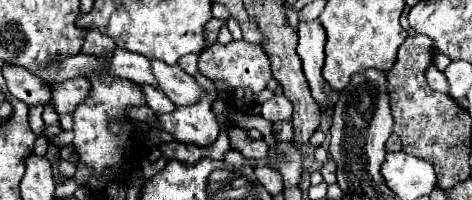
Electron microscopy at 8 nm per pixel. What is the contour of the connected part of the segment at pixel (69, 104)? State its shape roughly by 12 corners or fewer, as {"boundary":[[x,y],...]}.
{"boundary":[[80,76],[52,86],[52,104],[60,116],[72,114],[90,94]]}

